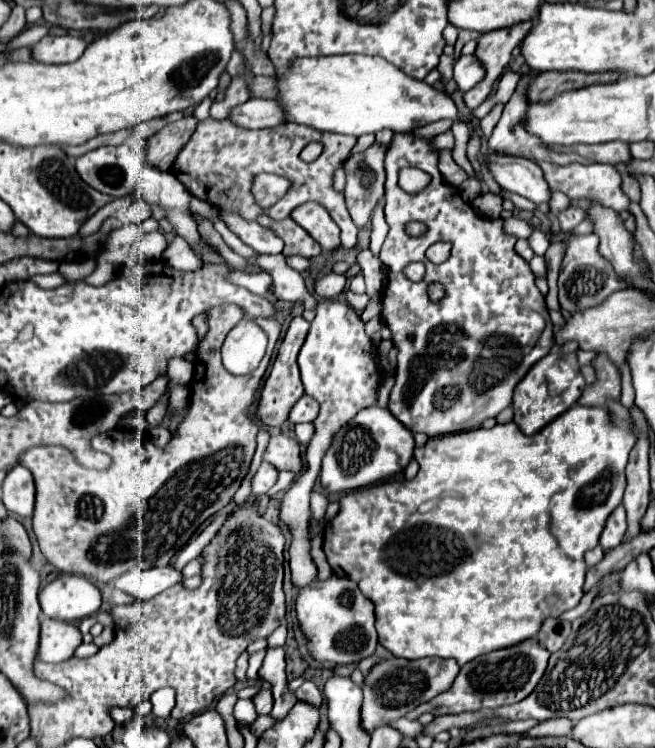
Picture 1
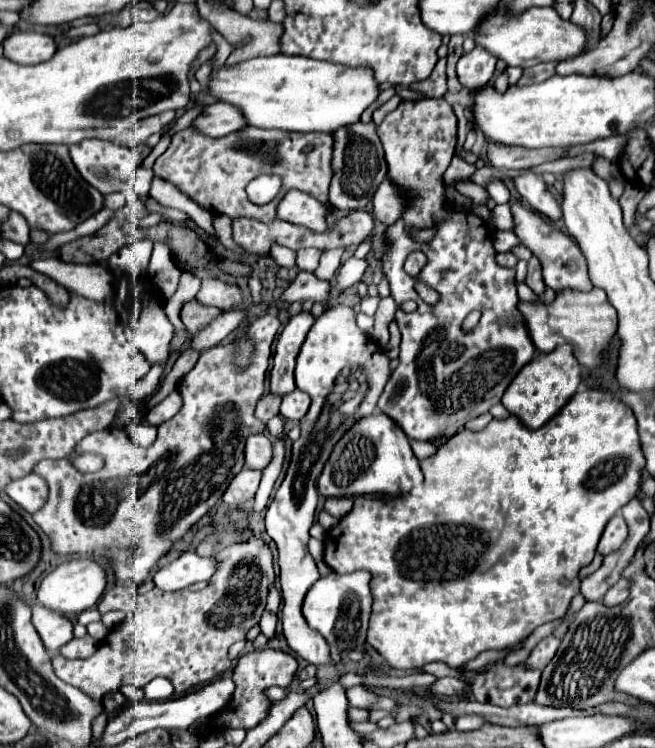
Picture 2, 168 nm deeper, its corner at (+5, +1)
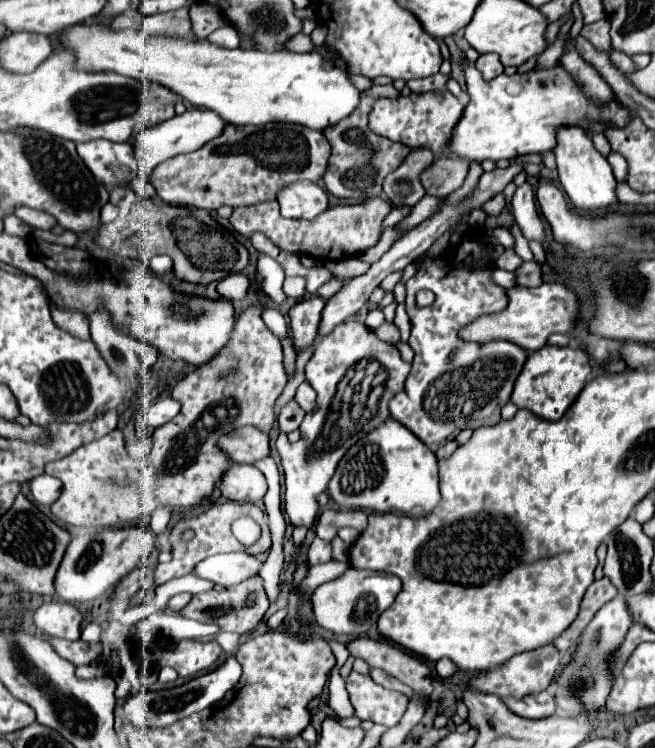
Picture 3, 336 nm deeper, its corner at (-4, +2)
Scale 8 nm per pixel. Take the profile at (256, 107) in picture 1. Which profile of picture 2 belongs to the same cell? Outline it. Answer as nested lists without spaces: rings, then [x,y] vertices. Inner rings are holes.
[[[213,102],[203,108],[201,116],[193,122],[193,126],[203,130],[203,134],[207,136],[219,138],[245,128],[247,122],[237,106],[231,106],[227,102]]]

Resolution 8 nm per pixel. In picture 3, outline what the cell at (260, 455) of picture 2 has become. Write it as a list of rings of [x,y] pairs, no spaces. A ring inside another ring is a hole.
[[[240,427],[232,433],[222,435],[216,445],[236,463],[254,463],[268,457],[268,435],[260,433],[256,427]]]

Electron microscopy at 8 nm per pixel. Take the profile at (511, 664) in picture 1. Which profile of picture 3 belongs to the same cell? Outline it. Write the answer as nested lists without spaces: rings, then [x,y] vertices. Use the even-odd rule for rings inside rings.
[[[538,693],[532,697],[526,697],[524,701],[516,701],[516,699],[504,699],[504,703],[520,717],[524,719],[544,719],[554,715],[556,711],[556,703],[552,701],[550,693]]]

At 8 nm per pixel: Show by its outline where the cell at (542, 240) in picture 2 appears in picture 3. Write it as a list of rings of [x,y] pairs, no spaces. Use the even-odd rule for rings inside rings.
[[[528,181],[516,189],[512,197],[512,213],[526,239],[536,239],[544,243],[544,225],[536,211],[534,187]]]

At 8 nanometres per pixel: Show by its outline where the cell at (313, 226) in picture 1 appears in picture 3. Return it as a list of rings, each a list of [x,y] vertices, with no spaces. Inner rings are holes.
[[[294,181],[276,195],[280,211],[290,219],[314,219],[328,207],[326,191],[312,181]]]

